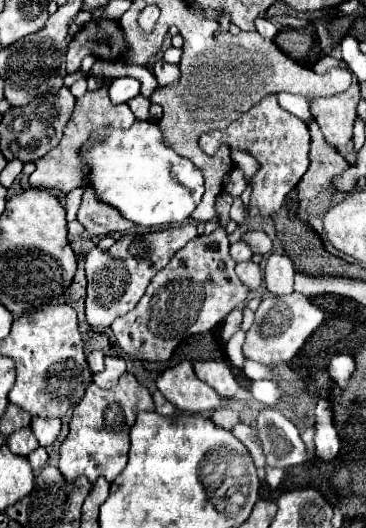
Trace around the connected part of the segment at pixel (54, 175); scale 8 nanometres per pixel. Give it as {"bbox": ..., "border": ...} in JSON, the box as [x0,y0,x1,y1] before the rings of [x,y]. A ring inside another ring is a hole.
{"bbox":[30,79,136,193],"border":[[[106,79],[106,83],[102,87],[98,87],[96,91],[88,91],[86,95],[76,99],[76,109],[72,113],[72,119],[66,125],[62,141],[48,155],[44,155],[42,159],[36,161],[36,171],[30,175],[32,187],[60,189],[62,193],[82,187],[82,179],[86,175],[86,163],[82,163],[82,147],[86,147],[86,143],[90,143],[90,135],[94,133],[94,127],[118,127],[118,129],[132,127],[136,117],[130,111],[130,107],[128,105],[114,105],[108,97],[110,81],[112,79]]]}

